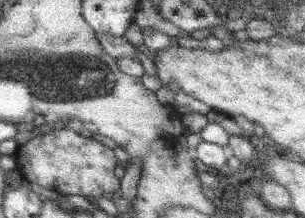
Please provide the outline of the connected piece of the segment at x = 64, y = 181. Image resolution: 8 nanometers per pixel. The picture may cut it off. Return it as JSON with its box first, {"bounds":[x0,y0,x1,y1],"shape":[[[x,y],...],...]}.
{"bounds":[17,126,121,197],"shape":[[[67,126],[54,127],[52,132],[40,135],[17,149],[19,169],[32,182],[62,195],[84,195],[86,197],[111,197],[121,189],[121,177],[115,169],[121,161],[116,149],[97,141],[87,132],[78,133]]]}

